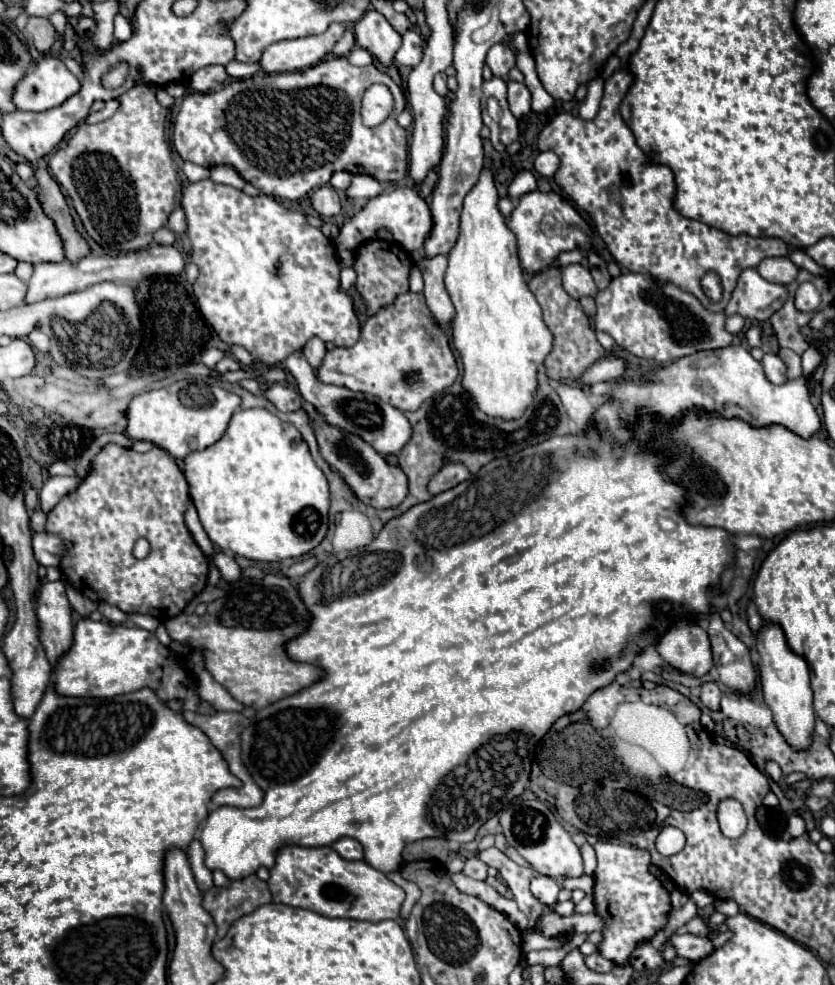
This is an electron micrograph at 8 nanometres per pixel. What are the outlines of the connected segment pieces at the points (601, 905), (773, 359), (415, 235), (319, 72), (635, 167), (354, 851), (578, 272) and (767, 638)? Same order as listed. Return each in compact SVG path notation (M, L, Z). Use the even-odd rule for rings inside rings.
M596 843L594 845L598 855L598 867L594 873L594 903L596 913L604 917L604 941L598 945L598 951L618 963L624 965L630 959L632 949L636 943L650 939L668 919L670 911L670 895L662 887L656 875L648 871L650 855L642 849L632 845L614 845L614 843Z
M766 353L764 359L762 359L762 365L764 365L764 371L766 371L766 377L774 383L774 385L782 385L786 381L786 365L784 361L774 355L774 353Z
M394 187L390 191L384 191L372 199L368 199L360 209L354 209L354 213L344 217L344 223L340 227L340 235L336 239L338 249L356 249L360 243L368 243L368 239L376 239L380 229L388 229L396 243L400 243L406 251L422 249L422 243L432 229L432 215L428 203L418 195L412 187Z
M338 57L338 59L326 59L322 61L320 65L314 65L314 67L308 67L304 71L294 71L294 73L276 73L276 75L266 75L266 73L256 73L248 79L236 79L228 85L224 85L220 91L212 91L212 93L188 93L180 105L180 111L176 115L176 121L174 121L174 135L172 135L172 143L176 147L176 151L180 153L180 157L184 161L190 161L190 163L196 163L196 165L202 165L202 167L214 167L214 165L224 165L228 163L230 167L236 167L236 171L240 173L240 177L246 181L246 183L252 183L254 187L260 189L260 193L264 195L274 195L274 197L280 197L280 199L300 199L304 197L310 189L314 187L322 187L330 181L332 173L336 171L350 171L354 175L358 173L364 173L364 175L372 175L376 177L378 181L392 181L392 183L398 183L404 179L406 171L408 171L408 143L406 143L406 129L402 129L398 123L396 123L396 117L404 111L406 107L406 97L402 93L402 89L392 81L392 77L380 69L376 69L374 65L370 67L356 67L352 65L346 57ZM372 83L384 83L390 87L392 95L394 95L394 111L392 115L378 127L364 127L362 125L362 119L360 119L360 101L362 101L362 95L364 91L372 85Z
M628 67L616 71L606 81L600 111L592 121L584 121L584 119L574 117L570 113L560 113L542 129L542 133L538 137L538 147L540 149L550 149L560 157L562 165L560 165L558 173L554 175L556 183L564 189L564 193L580 209L584 209L592 217L600 237L608 245L608 249L614 255L614 259L618 261L618 265L622 265L622 267L626 267L628 271L634 271L634 273L650 273L658 281L670 281L670 283L678 285L680 289L696 295L706 309L722 311L730 301L730 293L736 287L738 275L746 267L758 267L758 263L764 257L788 255L788 245L782 239L772 239L772 237L750 237L750 235L736 235L734 237L734 235L728 235L728 233L718 231L714 227L708 227L700 221L686 219L684 215L680 215L676 211L676 207L674 207L674 199L676 199L674 173L670 171L670 167L654 163L636 145L636 139L634 139L632 131L628 129L628 125L620 117L618 105L624 99L624 95L628 93L628 87L632 85L632 81L634 81L634 75ZM612 209L620 209L622 211L620 217L616 217ZM708 271L714 271L720 277L720 283L724 287L722 299L718 303L710 303L710 299L704 295L704 291L700 287L700 279Z
M342 837L342 839L338 839L336 843L332 843L332 849L334 849L342 859L348 859L348 861L364 859L362 845L360 845L356 839L350 839L350 837Z
M568 265L562 267L562 283L564 289L570 297L574 299L582 299L582 297L594 297L598 287L590 275L588 269L584 269L582 265Z
M764 623L764 627L756 635L756 643L758 643L758 653L762 657L760 683L762 683L764 703L770 707L774 715L774 723L778 731L784 735L786 743L794 751L806 751L812 743L814 723L816 723L808 663L790 651L790 647L786 645L784 633L776 623Z

